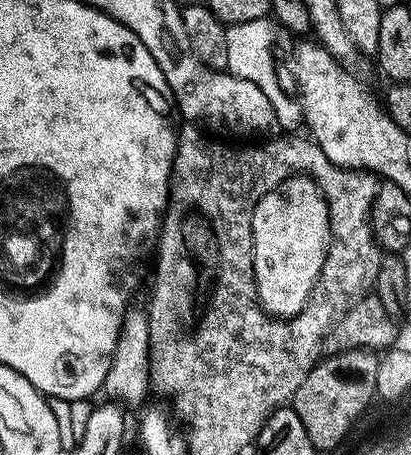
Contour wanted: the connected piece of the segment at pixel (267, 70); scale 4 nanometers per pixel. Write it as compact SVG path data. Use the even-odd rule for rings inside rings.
M266 19L245 21L239 25L229 26L226 29L225 68L240 79L248 79L252 83L256 83L256 87L260 87L260 91L264 91L264 95L268 97L268 103L272 103L277 128L282 131L294 131L298 129L297 125L303 124L302 109L291 94L289 97L282 90L282 85L278 82L278 73L274 70L274 53L270 50L274 45L273 28L275 29L275 26Z

